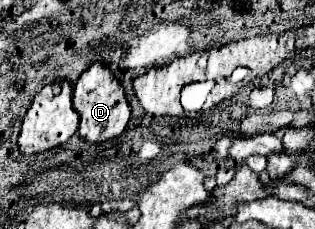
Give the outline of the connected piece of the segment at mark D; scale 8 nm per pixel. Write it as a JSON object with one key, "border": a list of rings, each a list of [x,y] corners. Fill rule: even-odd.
{"border":[[[102,63],[90,65],[80,75],[74,87],[74,111],[80,115],[78,133],[86,143],[104,143],[116,139],[126,129],[130,119],[130,105],[124,97],[124,89]]]}

